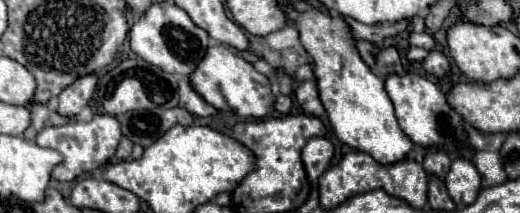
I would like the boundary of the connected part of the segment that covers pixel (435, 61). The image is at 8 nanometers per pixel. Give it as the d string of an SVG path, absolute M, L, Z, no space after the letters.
M430 51L430 55L424 59L422 67L434 77L444 77L450 71L450 61L446 59L446 55L442 51Z

